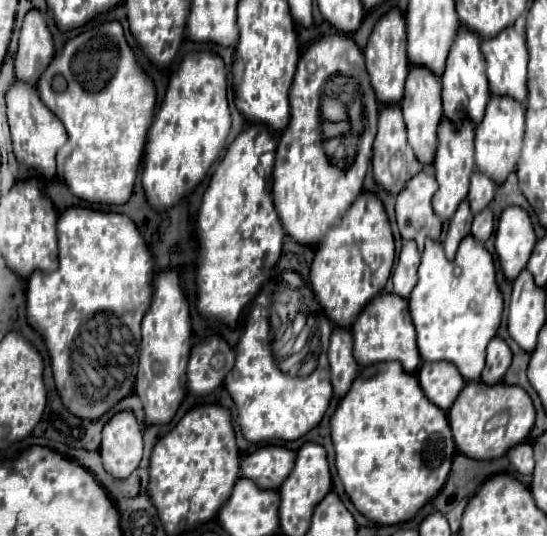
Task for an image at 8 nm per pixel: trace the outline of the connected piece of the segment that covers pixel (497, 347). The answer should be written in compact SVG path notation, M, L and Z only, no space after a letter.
M493 337L493 341L487 347L487 365L479 381L483 385L501 383L509 365L511 365L511 349L507 347L507 343L501 337Z

